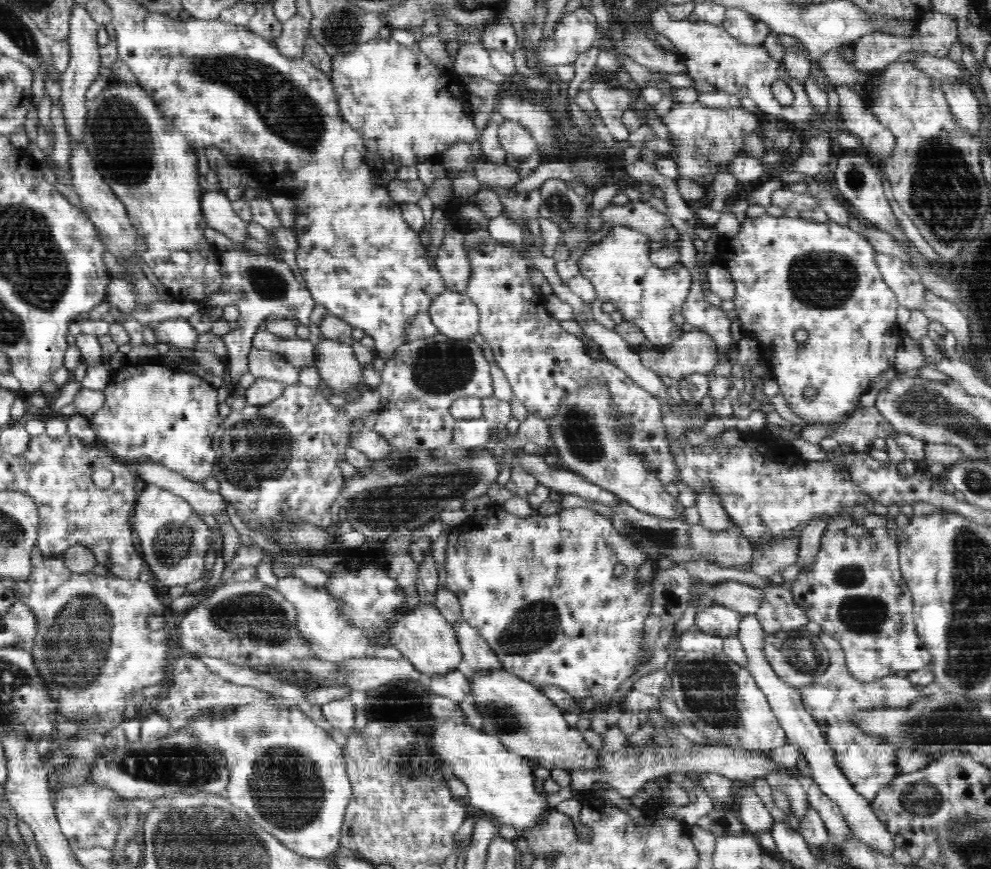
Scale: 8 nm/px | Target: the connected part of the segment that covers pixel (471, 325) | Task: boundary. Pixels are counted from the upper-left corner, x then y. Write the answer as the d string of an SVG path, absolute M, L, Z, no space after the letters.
M446 289L430 305L428 315L438 333L462 340L479 332L480 312L465 292Z

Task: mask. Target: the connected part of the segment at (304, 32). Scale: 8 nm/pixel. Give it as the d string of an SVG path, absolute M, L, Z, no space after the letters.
M296 13L296 16L286 20L282 27L282 32L275 38L274 45L288 58L302 59L304 43L309 34L309 24L311 21L304 19Z

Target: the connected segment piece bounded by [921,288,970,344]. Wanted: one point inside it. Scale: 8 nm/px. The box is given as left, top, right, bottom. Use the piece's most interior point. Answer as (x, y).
(935, 308)

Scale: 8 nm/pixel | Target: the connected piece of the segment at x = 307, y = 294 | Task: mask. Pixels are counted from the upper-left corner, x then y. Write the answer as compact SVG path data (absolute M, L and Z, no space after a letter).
M240 245L239 250L228 250L220 254L219 262L219 272L222 276L220 290L216 290L210 296L210 300L202 306L202 312L214 323L221 318L223 303L229 301L235 304L240 311L237 328L221 337L227 350L224 360L230 371L232 387L229 390L232 395L240 391L236 382L249 370L248 354L253 348L251 342L258 329L263 327L263 322L268 318L292 319L299 324L309 326L315 300L311 298L311 292L296 279L288 264L278 262L266 254L246 251Z

